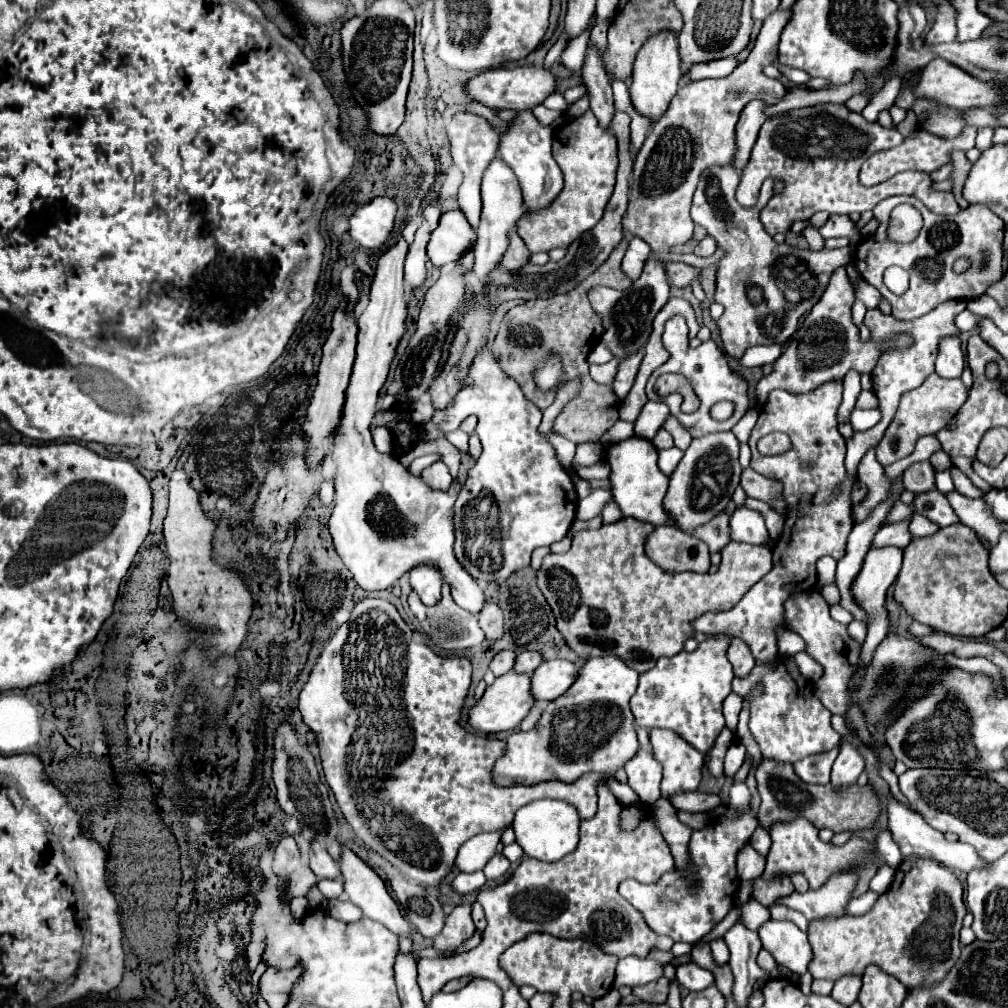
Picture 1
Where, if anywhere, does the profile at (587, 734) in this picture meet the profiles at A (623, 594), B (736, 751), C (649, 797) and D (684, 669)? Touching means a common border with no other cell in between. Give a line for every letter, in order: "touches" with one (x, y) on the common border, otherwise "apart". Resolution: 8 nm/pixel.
A: touches (619, 657)
B: apart
C: touches (631, 758)
D: touches (630, 699)

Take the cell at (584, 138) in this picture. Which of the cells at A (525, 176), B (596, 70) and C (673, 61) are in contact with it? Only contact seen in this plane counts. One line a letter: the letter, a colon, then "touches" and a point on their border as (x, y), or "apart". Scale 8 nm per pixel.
A: touches (559, 169)
B: touches (597, 120)
C: apart

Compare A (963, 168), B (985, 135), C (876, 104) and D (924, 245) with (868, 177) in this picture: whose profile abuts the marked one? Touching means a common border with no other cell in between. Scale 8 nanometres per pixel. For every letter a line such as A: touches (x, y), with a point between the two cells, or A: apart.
A: touches (956, 149)
B: touches (975, 137)
C: apart
D: apart

